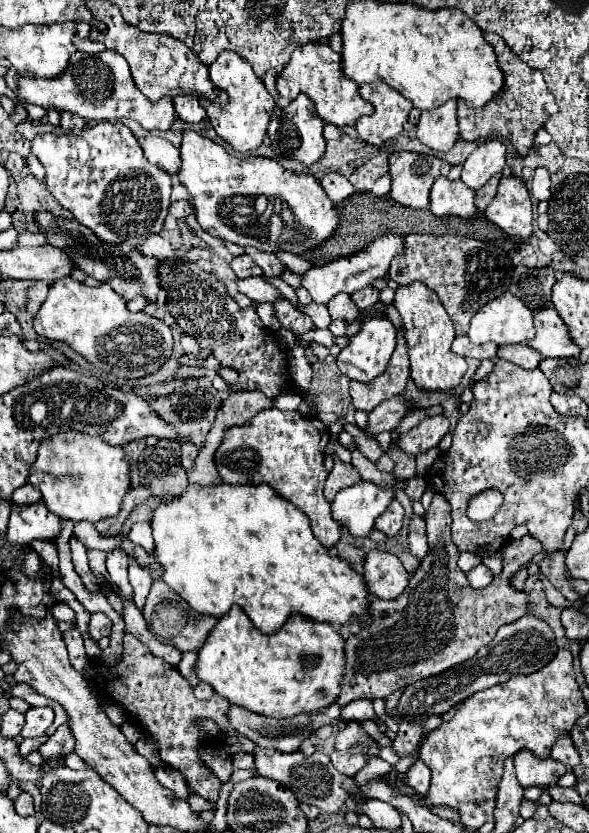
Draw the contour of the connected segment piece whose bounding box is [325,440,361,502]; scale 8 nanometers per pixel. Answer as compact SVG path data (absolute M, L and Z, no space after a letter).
M331 440L331 442L327 444L327 454L333 458L335 466L333 466L333 470L329 472L329 478L327 478L327 482L325 482L325 498L327 498L327 502L333 502L333 498L335 498L335 494L337 494L339 490L357 484L357 482L361 480L361 476L359 476L359 472L357 472L357 468L355 468L353 464L345 464L345 462L341 462L341 460L335 456L335 440Z

